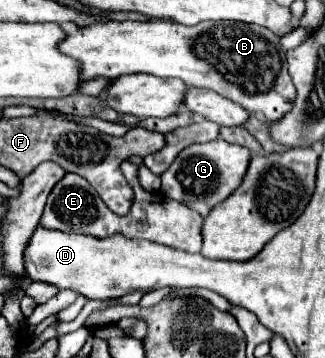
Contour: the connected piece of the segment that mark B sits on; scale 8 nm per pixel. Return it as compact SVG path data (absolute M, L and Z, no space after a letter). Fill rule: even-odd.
M108 21L108 23L94 23L88 27L78 29L78 33L68 35L64 43L60 43L60 51L84 63L82 79L94 77L108 77L116 79L120 75L130 73L148 73L156 77L176 77L182 79L188 87L206 87L216 91L218 95L242 105L250 113L260 113L266 121L274 123L280 121L294 105L296 89L288 75L286 65L286 51L280 45L280 39L272 35L272 31L264 31L264 27L256 27L250 23L236 23L236 21L202 21L194 27L186 27L174 21Z

